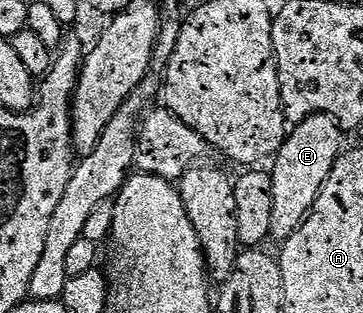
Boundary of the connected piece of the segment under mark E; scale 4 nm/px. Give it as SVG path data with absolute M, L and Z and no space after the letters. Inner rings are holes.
M310 115L290 128L278 155L274 156L275 168L269 171L273 185L272 240L287 240L306 219L341 154L339 135L341 128L330 115Z

